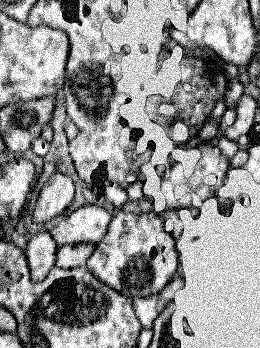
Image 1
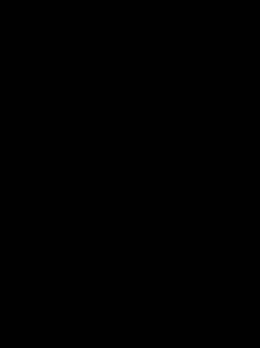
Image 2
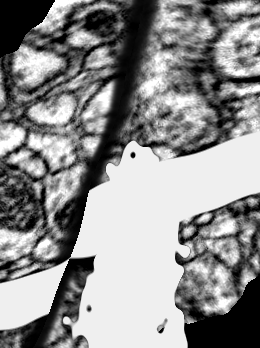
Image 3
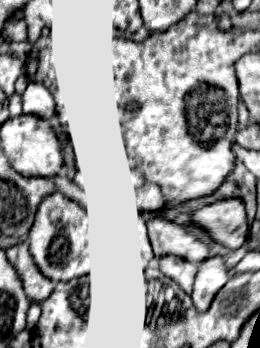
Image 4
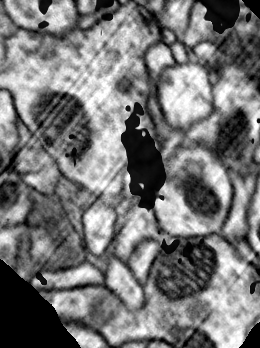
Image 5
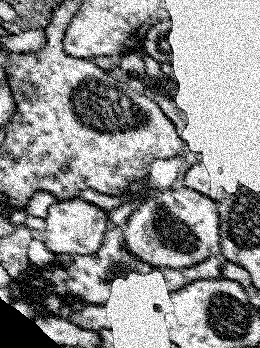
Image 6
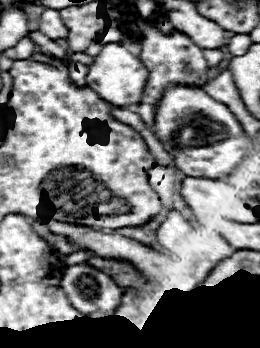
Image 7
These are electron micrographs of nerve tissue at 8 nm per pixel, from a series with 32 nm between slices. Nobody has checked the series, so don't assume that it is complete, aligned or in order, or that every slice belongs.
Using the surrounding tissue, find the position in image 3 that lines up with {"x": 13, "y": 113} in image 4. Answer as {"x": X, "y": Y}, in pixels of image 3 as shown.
{"x": 186, "y": 234}

